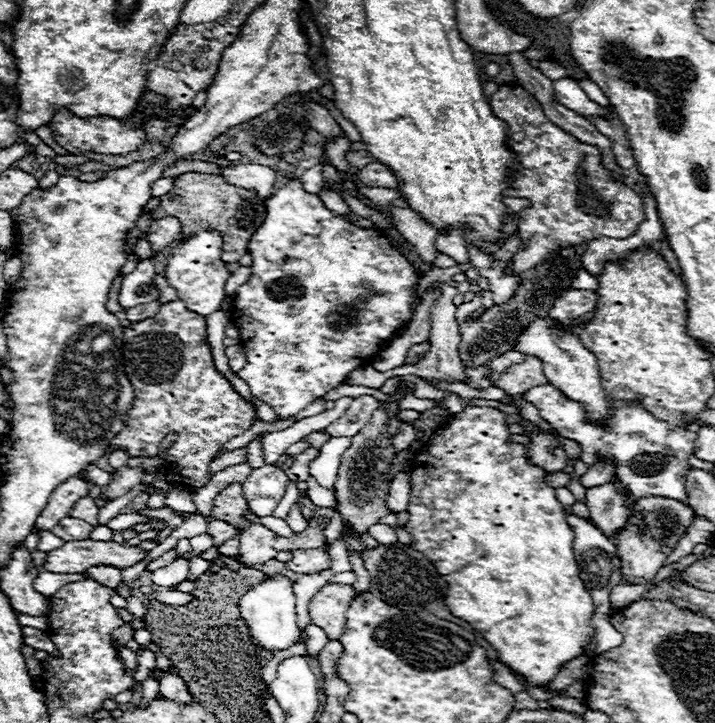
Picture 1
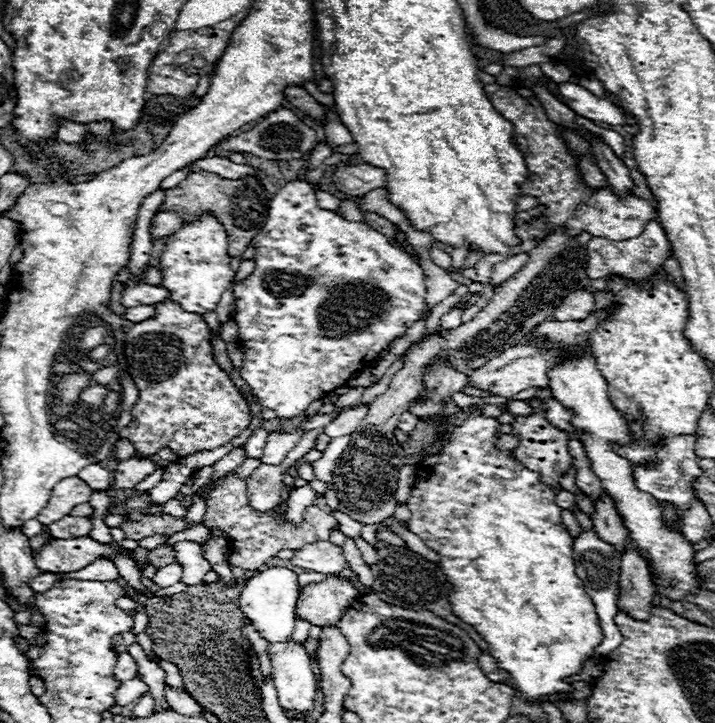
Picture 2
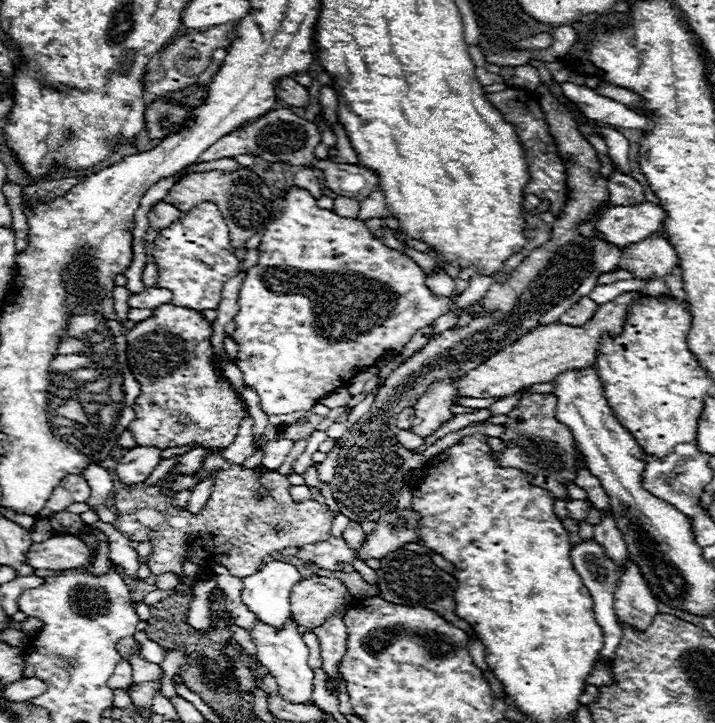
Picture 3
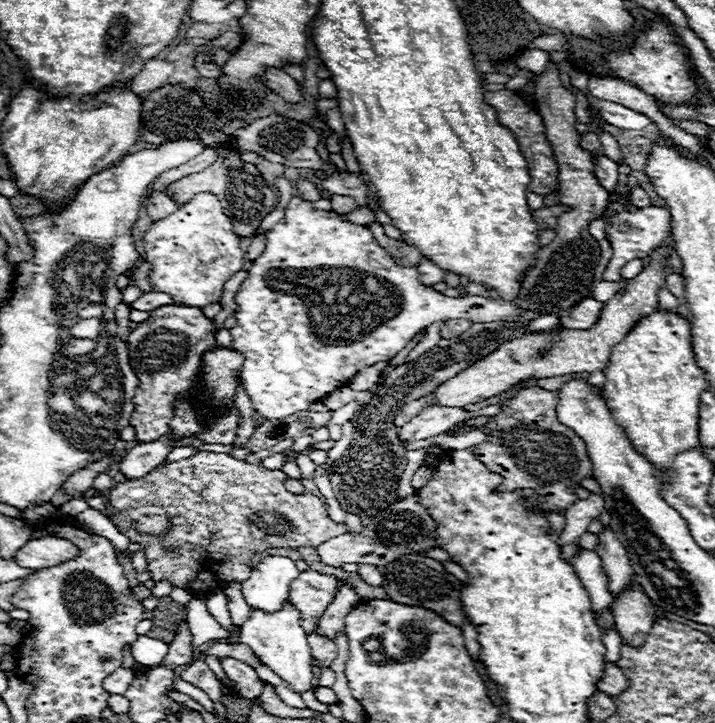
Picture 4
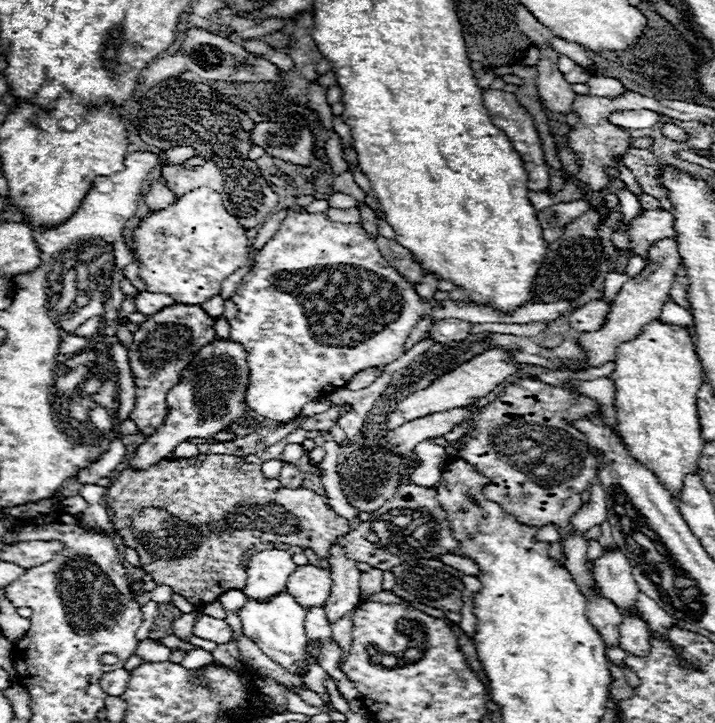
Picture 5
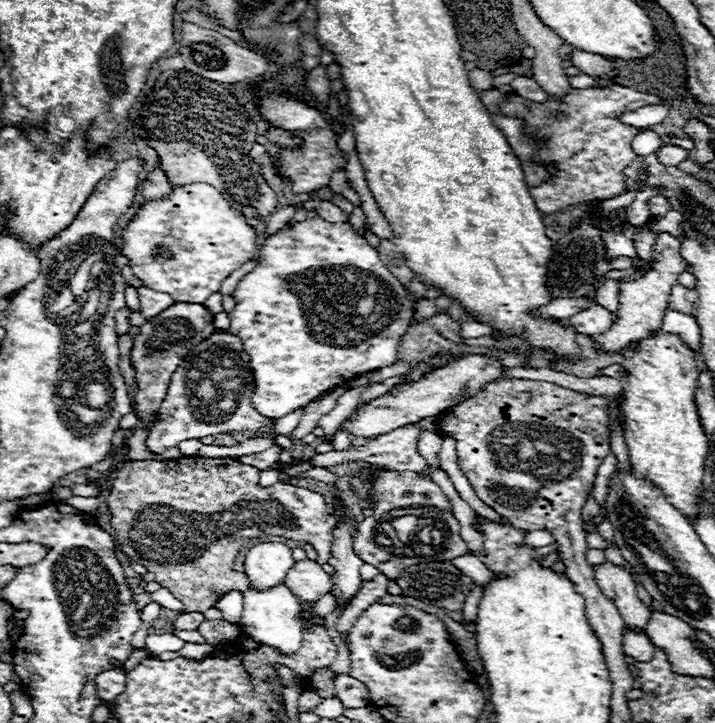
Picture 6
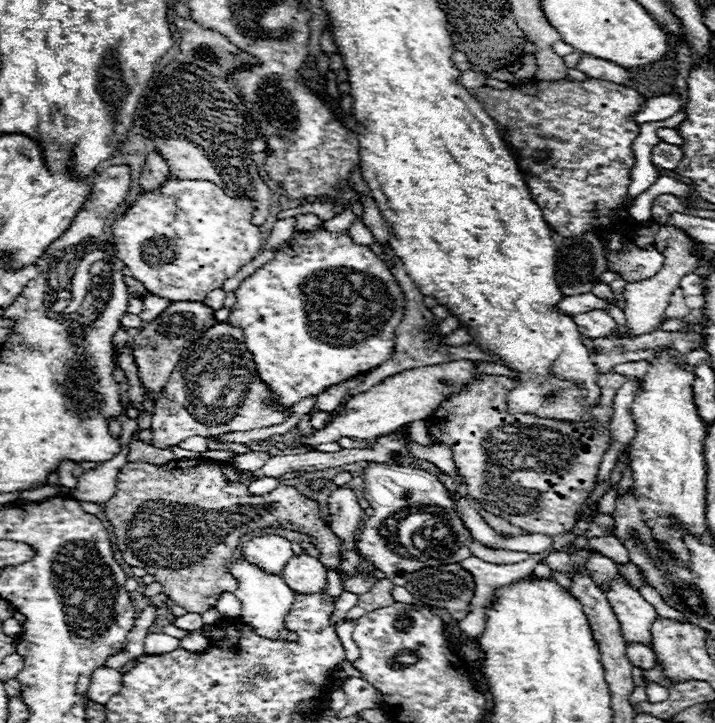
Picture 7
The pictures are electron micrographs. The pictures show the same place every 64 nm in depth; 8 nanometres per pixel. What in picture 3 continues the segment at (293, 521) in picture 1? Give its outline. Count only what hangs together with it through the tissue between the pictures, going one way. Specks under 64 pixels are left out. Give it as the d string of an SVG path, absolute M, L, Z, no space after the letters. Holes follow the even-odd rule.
M290 486L290 496L296 504L302 504L306 500L312 500L312 492L308 486Z

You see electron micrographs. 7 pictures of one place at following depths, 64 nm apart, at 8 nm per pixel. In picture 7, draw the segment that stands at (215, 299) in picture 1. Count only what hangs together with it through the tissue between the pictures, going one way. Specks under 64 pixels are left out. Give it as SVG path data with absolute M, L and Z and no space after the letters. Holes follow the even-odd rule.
M170 178L166 182L164 188L152 192L152 194L142 194L132 206L130 210L126 212L126 216L118 218L114 224L112 224L112 234L116 236L116 254L120 256L120 260L130 268L130 274L140 280L144 284L146 290L150 292L156 292L160 296L168 296L168 300L172 302L180 302L180 300L188 300L188 302L202 302L206 298L208 292L216 290L216 288L222 288L224 280L228 280L230 276L234 276L246 262L250 262L252 258L256 258L260 252L262 252L262 234L260 234L260 228L254 226L250 222L252 218L252 210L254 210L254 202L248 200L248 198L230 198L226 196L226 192L222 188L218 188L216 184L212 182L206 182L206 180L174 180Z

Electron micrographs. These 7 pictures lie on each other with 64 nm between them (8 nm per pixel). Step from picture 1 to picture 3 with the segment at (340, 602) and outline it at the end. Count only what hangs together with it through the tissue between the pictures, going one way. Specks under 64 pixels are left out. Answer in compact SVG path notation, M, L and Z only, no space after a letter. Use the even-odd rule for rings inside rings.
M306 578L292 590L292 616L298 624L318 628L350 598L350 590L338 578Z

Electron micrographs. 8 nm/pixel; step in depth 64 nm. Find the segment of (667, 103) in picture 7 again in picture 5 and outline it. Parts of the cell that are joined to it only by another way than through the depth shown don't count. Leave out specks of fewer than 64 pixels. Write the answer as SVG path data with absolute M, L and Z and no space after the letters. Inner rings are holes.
M616 110L612 112L612 116L608 116L608 120L614 126L620 128L628 128L628 130L642 130L642 128L650 128L656 122L660 122L660 114L652 112L652 110Z

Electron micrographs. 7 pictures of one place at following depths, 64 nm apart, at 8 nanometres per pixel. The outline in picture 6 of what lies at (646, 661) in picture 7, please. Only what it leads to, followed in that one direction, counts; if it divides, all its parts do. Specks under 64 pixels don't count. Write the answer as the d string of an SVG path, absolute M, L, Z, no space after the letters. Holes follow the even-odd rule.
M624 630L624 652L634 658L634 660L650 660L652 652L654 652L654 644L650 642L650 638L644 632L636 632L636 630Z

